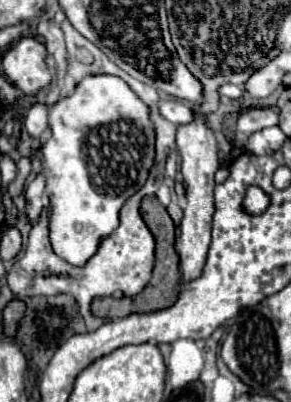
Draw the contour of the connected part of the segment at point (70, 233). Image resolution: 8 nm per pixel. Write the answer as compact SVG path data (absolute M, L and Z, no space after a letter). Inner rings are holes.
M102 74L102 76L88 76L84 78L72 96L60 100L58 104L50 106L48 110L48 122L50 122L50 130L52 130L52 136L50 140L42 146L40 154L42 154L42 160L44 160L44 168L48 172L48 184L46 184L46 194L50 198L50 242L52 242L52 248L54 252L66 260L68 264L72 266L84 266L98 250L98 242L102 242L102 238L110 236L116 228L118 228L118 212L120 208L124 206L124 202L134 194L138 192L146 178L148 178L148 172L154 164L154 126L150 122L150 116L148 116L148 106L130 90L130 86L118 78L118 76L108 76L108 74Z

